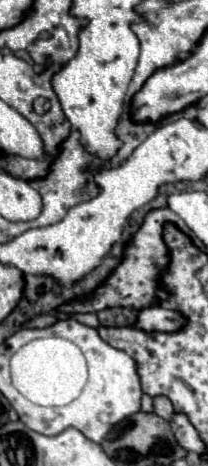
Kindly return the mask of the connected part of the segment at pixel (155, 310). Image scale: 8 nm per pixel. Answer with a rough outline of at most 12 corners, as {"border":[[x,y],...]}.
{"border":[[160,305],[140,309],[134,327],[174,331],[182,325],[176,311]]}

